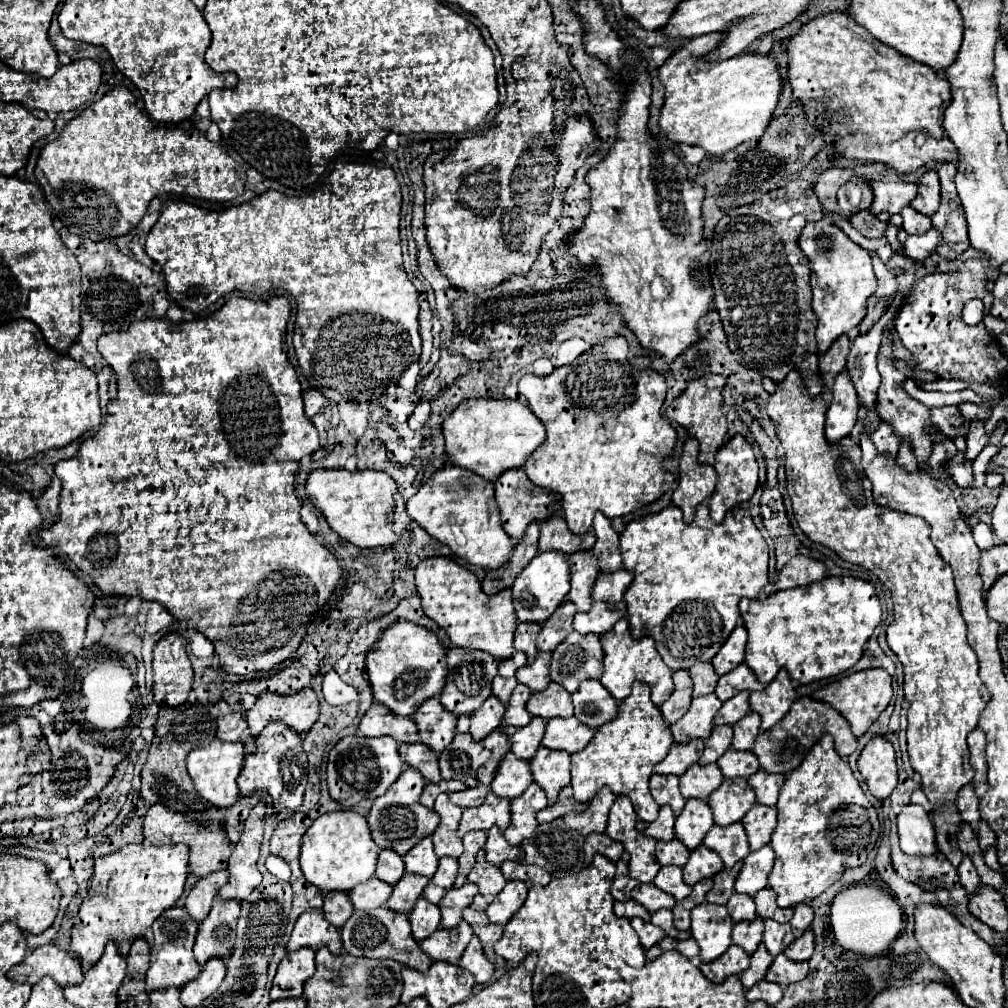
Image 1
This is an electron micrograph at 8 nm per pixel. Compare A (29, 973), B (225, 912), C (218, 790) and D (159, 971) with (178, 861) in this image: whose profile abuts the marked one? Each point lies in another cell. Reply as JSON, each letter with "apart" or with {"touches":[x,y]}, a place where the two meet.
{"A":{"touches":[78,960]},"B":"apart","C":"apart","D":{"touches":[155,920]}}

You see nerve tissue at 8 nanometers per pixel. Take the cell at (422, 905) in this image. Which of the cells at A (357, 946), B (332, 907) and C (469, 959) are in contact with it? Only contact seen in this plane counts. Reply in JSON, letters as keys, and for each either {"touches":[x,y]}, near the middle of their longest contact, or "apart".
{"A":{"touches":[411,930]},"B":"apart","C":"apart"}

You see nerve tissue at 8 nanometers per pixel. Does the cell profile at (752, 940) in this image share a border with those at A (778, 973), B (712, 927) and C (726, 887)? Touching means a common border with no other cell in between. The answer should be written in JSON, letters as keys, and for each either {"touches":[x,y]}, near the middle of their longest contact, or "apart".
{"A":"apart","B":{"touches":[731,933]},"C":"apart"}

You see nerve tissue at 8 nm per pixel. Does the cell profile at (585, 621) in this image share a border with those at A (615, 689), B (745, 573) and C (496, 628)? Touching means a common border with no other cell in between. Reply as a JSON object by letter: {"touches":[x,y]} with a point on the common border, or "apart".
{"A":{"touches":[613,625]},"B":{"touches":[626,606]},"C":"apart"}

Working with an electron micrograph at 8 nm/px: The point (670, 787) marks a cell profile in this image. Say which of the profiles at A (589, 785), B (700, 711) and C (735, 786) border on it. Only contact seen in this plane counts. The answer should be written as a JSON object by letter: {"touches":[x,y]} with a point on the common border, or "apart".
{"A":{"touches":[651,792]},"B":"apart","C":"apart"}

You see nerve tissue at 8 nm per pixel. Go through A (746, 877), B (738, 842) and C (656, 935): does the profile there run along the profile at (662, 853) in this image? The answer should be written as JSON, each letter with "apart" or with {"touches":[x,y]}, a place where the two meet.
{"A":"apart","B":"apart","C":"apart"}

